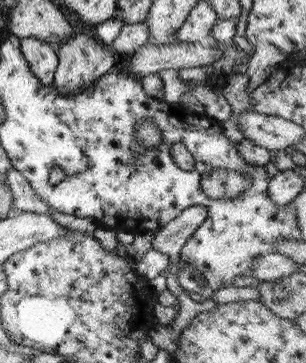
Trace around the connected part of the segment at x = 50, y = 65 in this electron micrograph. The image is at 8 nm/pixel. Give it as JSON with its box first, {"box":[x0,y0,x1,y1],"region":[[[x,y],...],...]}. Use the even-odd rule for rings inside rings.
{"box":[19,37,58,86],"region":[[[24,37],[19,40],[19,49],[40,85],[50,86],[58,64],[58,57],[50,45],[34,37]]]}

